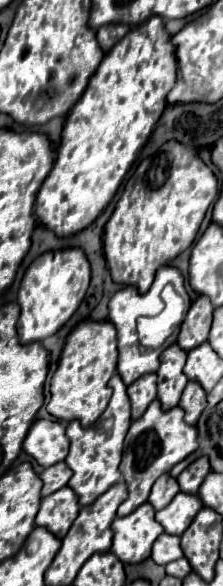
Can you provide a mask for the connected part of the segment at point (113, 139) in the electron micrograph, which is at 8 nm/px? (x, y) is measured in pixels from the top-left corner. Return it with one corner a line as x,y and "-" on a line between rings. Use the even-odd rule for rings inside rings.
152,16
150,20
142,22
138,28
130,30
100,62
98,70
94,72
92,80
88,82
88,88
76,102
76,106
66,116
62,142
58,148
58,156
54,162
54,168
46,176
38,196
34,212
40,218
40,222
52,230
58,238
72,236
88,228
102,210
110,204
116,190
120,188
126,172
134,164
140,148
146,144
148,136
152,134
158,118
162,116
166,108
166,94
176,84
176,56
174,46
170,42
170,34
166,32
162,18

